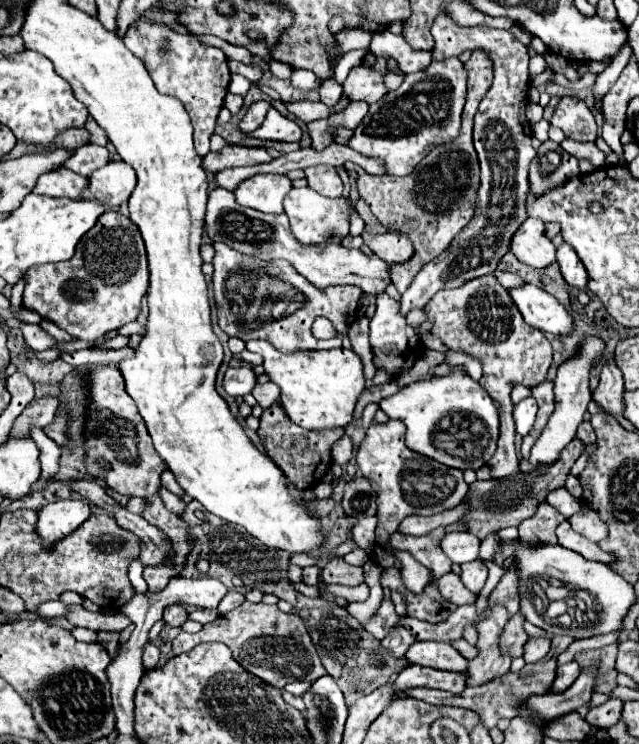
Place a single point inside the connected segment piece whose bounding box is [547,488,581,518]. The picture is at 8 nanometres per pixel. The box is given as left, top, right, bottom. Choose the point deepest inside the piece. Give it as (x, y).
(562, 501)

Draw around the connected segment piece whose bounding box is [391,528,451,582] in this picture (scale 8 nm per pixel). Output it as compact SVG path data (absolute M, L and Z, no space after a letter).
M437 528L427 536L411 536L411 534L395 532L391 536L391 546L411 552L417 562L421 562L433 572L433 582L437 582L443 574L451 572L451 560L441 550L443 536L445 536L445 528Z

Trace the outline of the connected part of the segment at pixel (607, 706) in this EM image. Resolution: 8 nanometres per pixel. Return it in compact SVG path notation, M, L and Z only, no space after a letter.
M609 698L603 706L591 708L585 720L597 728L609 728L619 722L621 708L623 708L623 702L619 698Z

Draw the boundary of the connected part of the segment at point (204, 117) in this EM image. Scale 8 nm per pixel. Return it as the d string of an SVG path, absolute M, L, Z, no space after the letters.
M141 20L133 28L129 28L129 32L123 36L123 42L137 58L141 58L157 90L177 96L183 102L195 130L197 154L205 156L209 152L209 138L215 130L217 114L223 108L231 78L223 50L203 44L193 34L179 34L163 24L153 24L149 20Z

